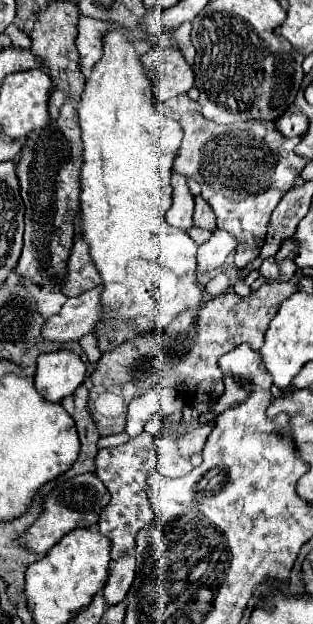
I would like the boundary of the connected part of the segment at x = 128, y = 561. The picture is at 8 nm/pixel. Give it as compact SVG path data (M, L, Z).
M121 555L119 561L115 561L109 569L109 581L103 589L105 601L109 605L117 605L125 599L131 583L135 577L135 557L133 555Z

